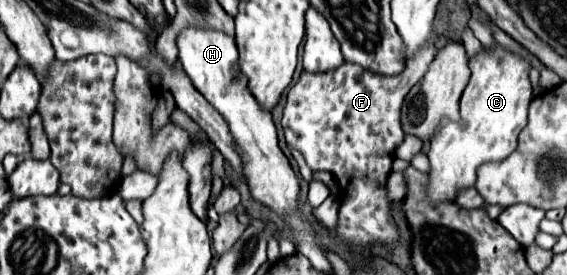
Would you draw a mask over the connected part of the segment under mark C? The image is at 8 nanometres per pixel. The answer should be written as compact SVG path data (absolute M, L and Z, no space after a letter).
M500 44L482 48L468 60L470 80L460 98L460 120L448 122L432 138L430 160L430 202L440 204L456 198L456 192L474 186L476 168L484 162L504 160L516 150L518 134L528 122L528 104L532 100L532 84L528 78L530 62Z

